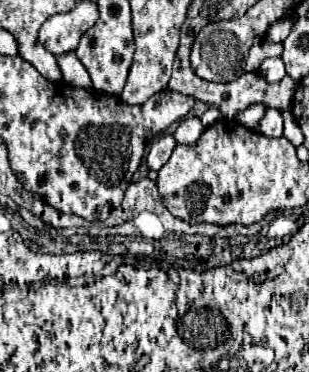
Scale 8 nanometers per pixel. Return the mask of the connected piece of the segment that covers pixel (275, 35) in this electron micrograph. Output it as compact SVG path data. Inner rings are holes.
M285 18L283 22L275 22L271 26L271 30L267 30L267 38L265 40L267 42L283 42L289 36L291 26L293 26L293 22L289 18Z

